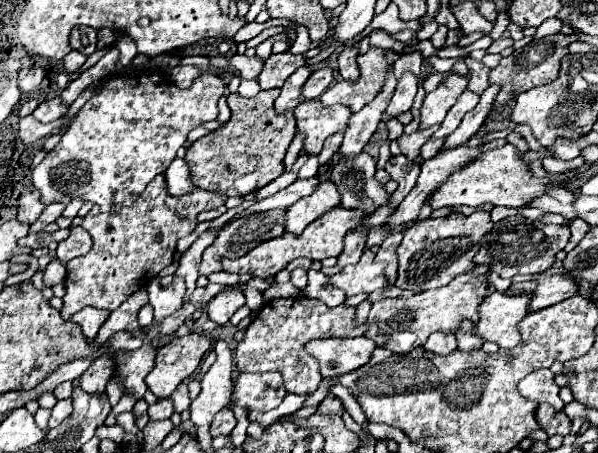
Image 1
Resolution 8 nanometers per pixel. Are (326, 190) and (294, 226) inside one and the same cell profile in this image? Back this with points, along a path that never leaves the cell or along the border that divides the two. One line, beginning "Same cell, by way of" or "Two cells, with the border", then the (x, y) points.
Same cell, by way of (311, 208)

